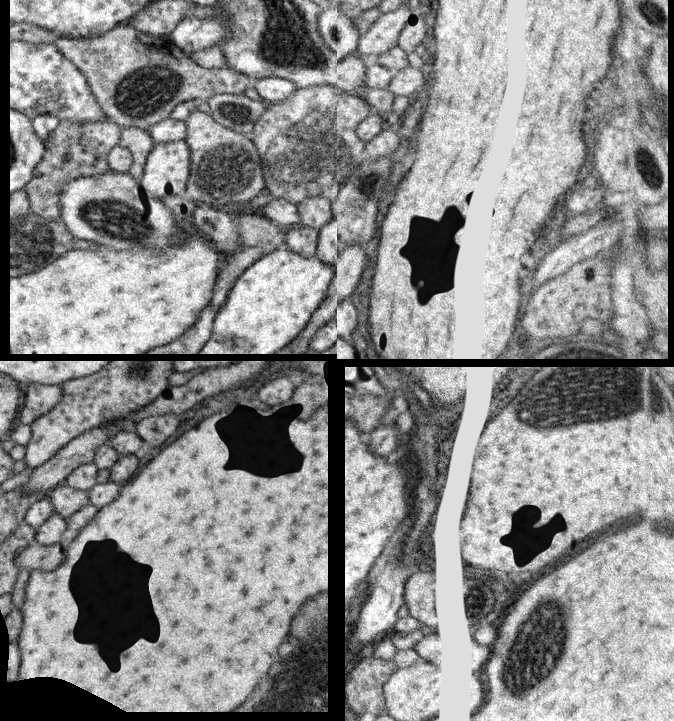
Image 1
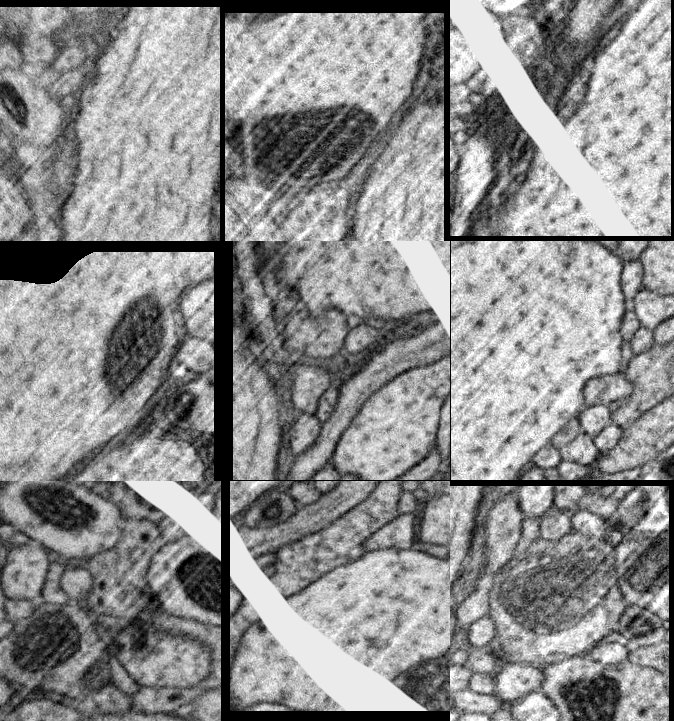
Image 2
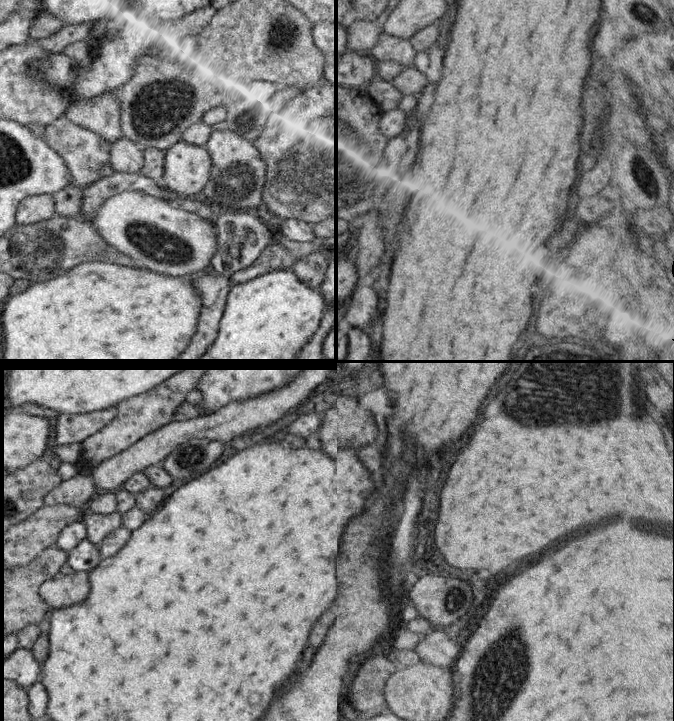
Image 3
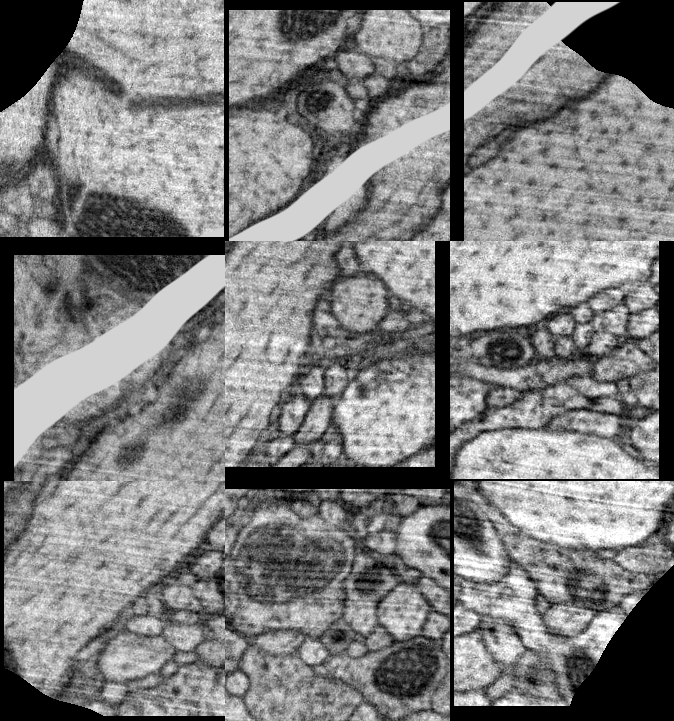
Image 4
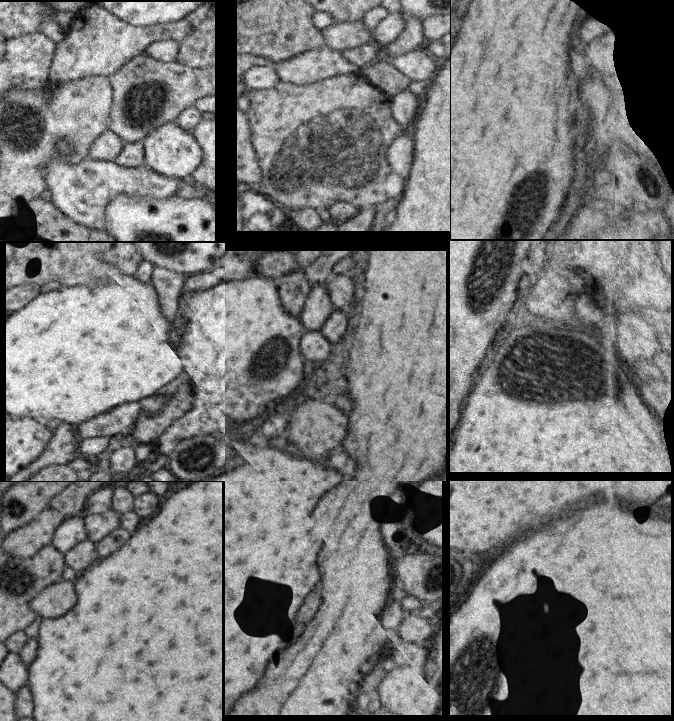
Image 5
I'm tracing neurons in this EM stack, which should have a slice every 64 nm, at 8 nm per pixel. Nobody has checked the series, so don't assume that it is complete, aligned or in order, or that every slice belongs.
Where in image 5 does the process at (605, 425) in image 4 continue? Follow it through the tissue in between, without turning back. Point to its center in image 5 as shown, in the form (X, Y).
(111, 424)

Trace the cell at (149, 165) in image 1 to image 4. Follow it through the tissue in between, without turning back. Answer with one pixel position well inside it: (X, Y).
(404, 610)

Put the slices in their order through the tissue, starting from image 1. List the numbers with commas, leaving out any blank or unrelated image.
1, 2, 3, 4, 5

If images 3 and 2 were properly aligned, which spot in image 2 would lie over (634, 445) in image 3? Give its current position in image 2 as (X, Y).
(236, 90)

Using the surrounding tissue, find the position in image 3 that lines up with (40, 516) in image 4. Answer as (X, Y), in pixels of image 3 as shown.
(568, 103)

